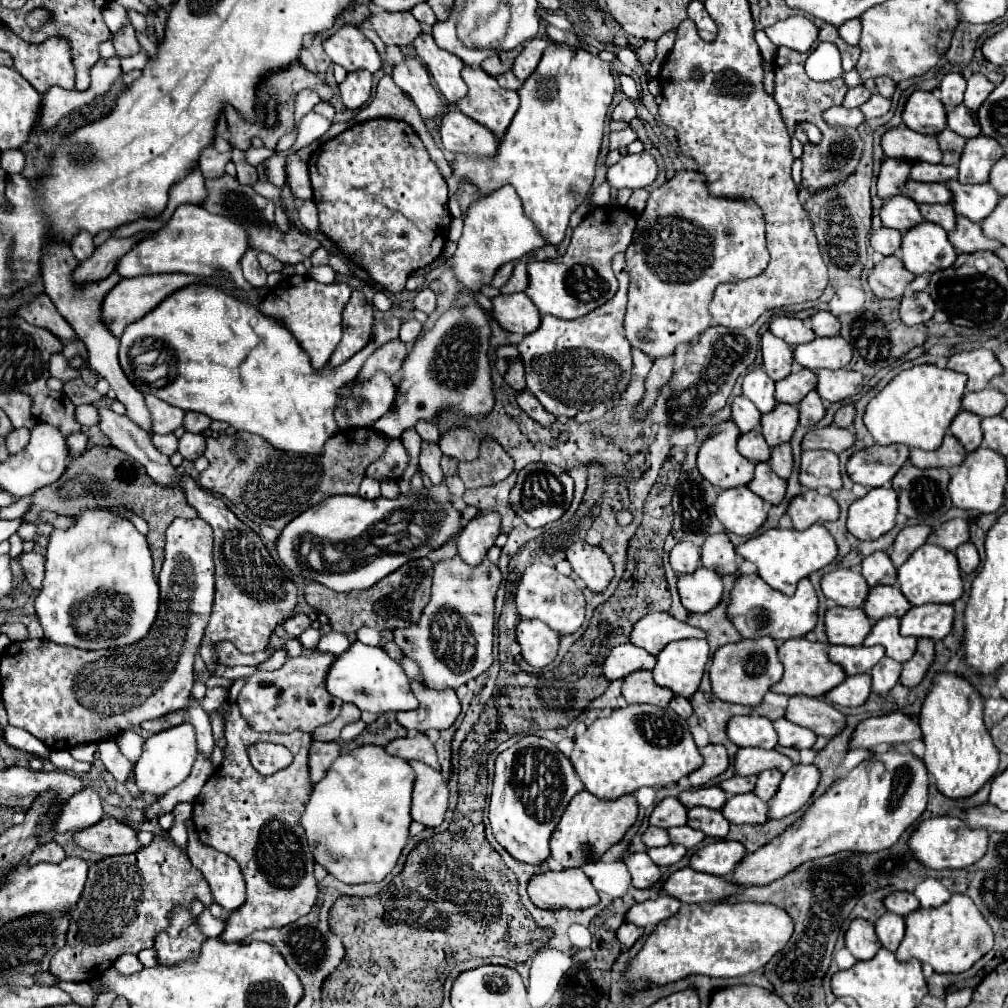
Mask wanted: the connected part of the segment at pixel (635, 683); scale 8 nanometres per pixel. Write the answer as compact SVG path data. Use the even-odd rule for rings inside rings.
M645 669L631 673L623 681L621 693L629 705L631 703L651 703L657 707L667 707L671 697L673 697L673 693L669 689L661 689L661 685L657 685L653 681L651 673Z

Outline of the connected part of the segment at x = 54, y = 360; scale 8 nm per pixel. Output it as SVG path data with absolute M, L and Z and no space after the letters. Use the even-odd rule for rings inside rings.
M55 353L55 355L49 359L49 373L51 373L51 377L61 379L63 383L79 377L79 371L67 365L67 359L63 357L63 353Z

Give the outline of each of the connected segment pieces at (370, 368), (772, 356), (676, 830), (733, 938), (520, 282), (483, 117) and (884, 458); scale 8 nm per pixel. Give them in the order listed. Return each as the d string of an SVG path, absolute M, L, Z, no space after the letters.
M399 339L389 341L385 345L381 345L363 365L363 369L359 371L359 379L355 381L355 385L369 381L369 377L373 377L373 373L383 371L389 377L397 375L401 369L401 361L405 361L407 357L407 345L401 343Z
M771 331L761 335L763 369L773 381L781 381L793 371L793 349L785 341L775 337Z
M683 825L683 827L671 827L671 829L667 829L667 833L669 833L671 843L685 845L687 849L699 845L699 843L703 841L703 837L705 837L705 833L701 833L701 831L697 831L697 829L691 829L689 825Z
M717 903L711 911L703 911L699 905L685 905L679 913L653 929L643 949L631 961L627 977L635 989L643 989L647 981L665 985L687 975L745 975L763 967L781 951L791 933L791 917L771 903Z
M515 265L513 275L501 287L501 293L517 293L517 291L525 291L525 287L527 287L527 269L525 265Z
M465 65L461 77L467 83L469 93L457 101L457 109L489 127L495 135L503 135L519 109L517 91L503 89L495 77L489 77L489 73L485 73L481 67Z
M871 445L855 451L847 461L847 473L853 483L869 489L881 487L893 479L897 469L909 457L905 445Z

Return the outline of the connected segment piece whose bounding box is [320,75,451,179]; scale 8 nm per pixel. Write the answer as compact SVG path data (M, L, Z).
M383 75L383 79L379 81L379 85L377 85L377 93L375 93L375 99L369 103L369 105L365 105L355 117L347 122L336 122L333 123L330 129L321 137L321 143L325 143L325 141L329 141L335 138L337 135L343 133L347 129L351 128L355 123L363 123L363 121L367 121L367 119L375 119L375 117L393 117L393 119L401 119L401 121L407 121L415 131L417 131L417 135L421 137L421 141L423 141L423 145L427 147L427 151L429 151L429 155L431 155L431 159L433 159L433 163L439 167L439 171L441 171L441 175L443 175L443 179L449 179L451 177L451 167L449 167L449 163L447 163L447 159L445 159L445 155L443 155L443 151L433 143L433 139L431 139L431 135L427 133L427 129L425 129L425 125L423 125L423 119L421 119L421 115L419 115L419 109L417 109L417 105L413 103L413 99L405 93L405 91L401 91L397 85L395 85L395 81L391 79L391 75Z

